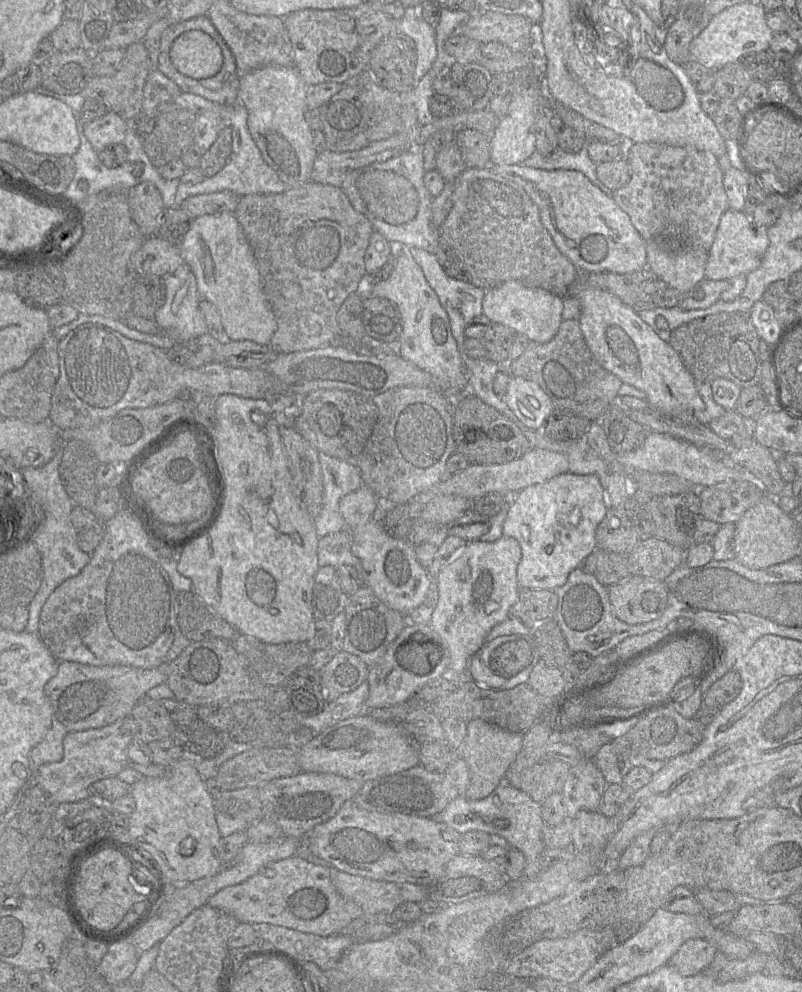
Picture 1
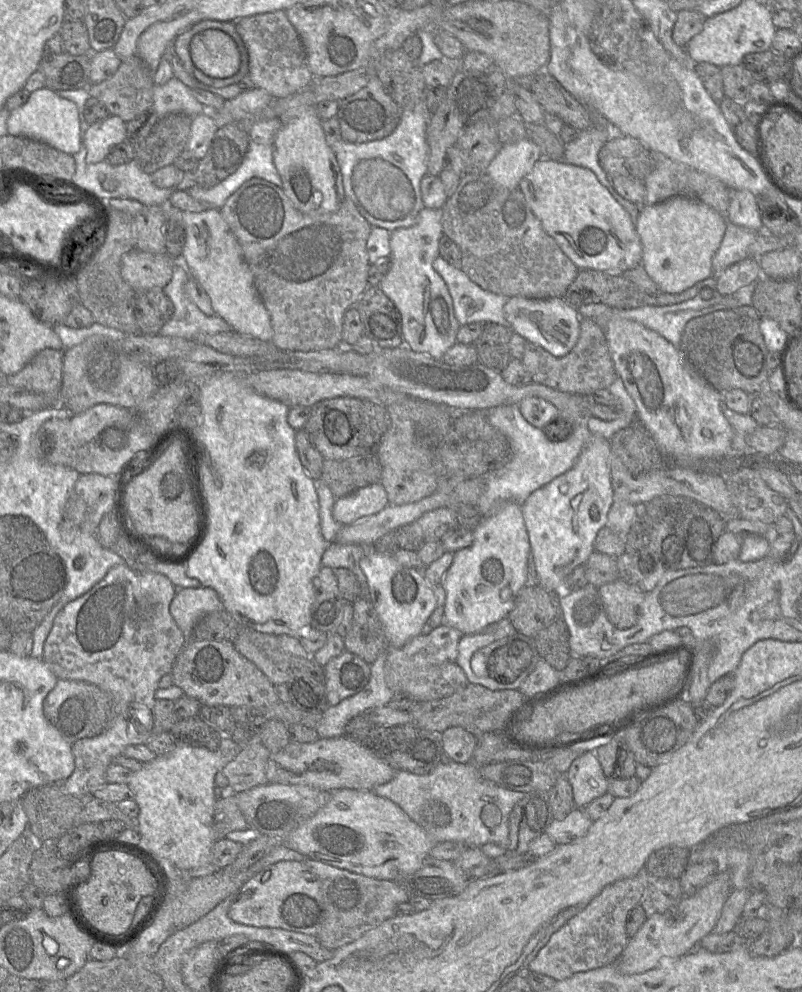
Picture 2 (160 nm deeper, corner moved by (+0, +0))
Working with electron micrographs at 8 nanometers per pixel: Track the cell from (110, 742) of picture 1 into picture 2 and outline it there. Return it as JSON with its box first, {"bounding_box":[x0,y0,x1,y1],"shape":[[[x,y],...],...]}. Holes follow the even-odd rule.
{"bounding_box":[42,564,187,799],"shape":[[[126,564],[112,567],[88,592],[67,603],[56,615],[47,636],[42,660],[58,679],[89,682],[105,691],[113,702],[113,720],[101,734],[71,744],[75,768],[61,784],[64,793],[86,799],[105,785],[106,770],[128,745],[146,744],[153,729],[153,707],[159,680],[171,673],[176,657],[187,642],[170,613],[176,587],[163,574],[140,572]]]}

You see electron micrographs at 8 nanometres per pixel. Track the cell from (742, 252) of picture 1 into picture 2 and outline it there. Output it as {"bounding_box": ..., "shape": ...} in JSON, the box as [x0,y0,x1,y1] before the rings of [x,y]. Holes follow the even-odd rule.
{"bounding_box":[712,222,758,274],"shape":[[[727,222],[721,244],[712,259],[713,274],[719,274],[727,267],[749,257],[749,247],[758,237],[754,232]]]}

